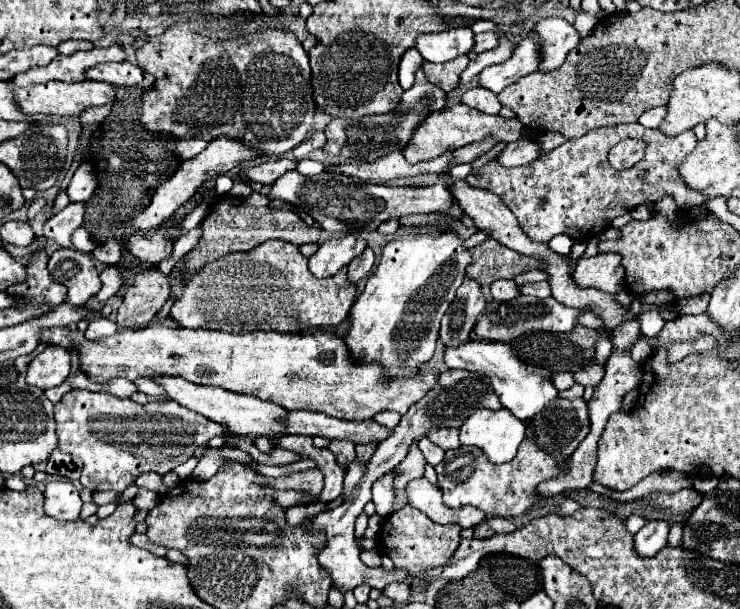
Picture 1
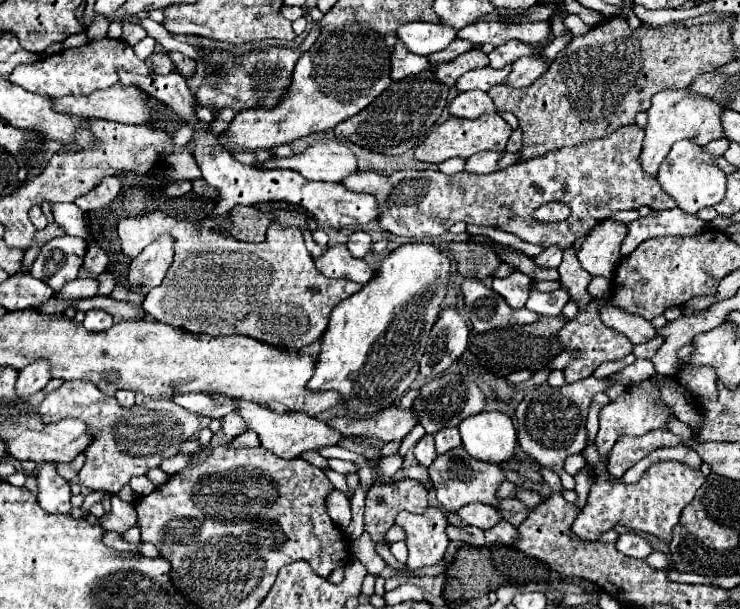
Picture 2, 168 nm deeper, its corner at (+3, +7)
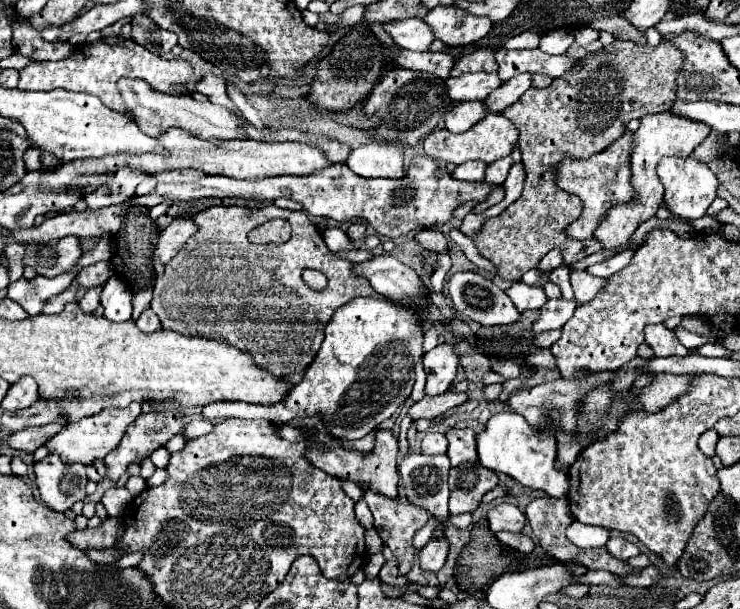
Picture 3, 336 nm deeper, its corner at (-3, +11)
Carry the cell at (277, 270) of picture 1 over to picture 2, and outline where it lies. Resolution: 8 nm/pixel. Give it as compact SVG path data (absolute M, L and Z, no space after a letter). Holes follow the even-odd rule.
M159 210L141 214L135 218L125 218L119 222L121 250L129 258L139 256L139 252L147 244L151 244L155 238L163 234L169 234L175 240L175 258L173 258L173 264L169 266L165 280L161 282L161 286L151 290L143 300L145 312L155 320L177 328L185 328L187 332L195 332L195 334L211 334L211 336L243 334L243 336L253 336L257 340L269 342L273 346L301 350L303 346L315 342L325 332L333 308L341 300L361 290L361 284L357 282L325 278L319 272L315 272L313 258L305 250L305 238L299 228L283 228L279 224L271 224L263 244L245 244L245 242L233 240L231 236L215 234L211 228L213 224L209 226L203 224L199 228L199 224L165 216Z

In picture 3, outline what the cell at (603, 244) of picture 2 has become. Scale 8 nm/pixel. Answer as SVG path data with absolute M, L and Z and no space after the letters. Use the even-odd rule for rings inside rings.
M659 112L659 114L647 114L641 120L639 130L633 134L633 152L631 152L631 186L635 190L635 196L629 204L615 204L605 212L605 220L601 220L599 228L595 230L595 238L603 244L605 250L623 248L629 244L631 234L637 230L639 224L647 222L655 216L659 206L663 204L663 188L659 184L659 176L655 172L659 160L663 156L689 156L697 144L701 144L707 134L709 126L701 122L691 122L687 118L675 116L671 112Z

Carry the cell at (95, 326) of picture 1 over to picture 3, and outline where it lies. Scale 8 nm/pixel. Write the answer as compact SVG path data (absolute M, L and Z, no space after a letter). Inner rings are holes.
M111 276L101 290L101 304L105 308L105 318L111 322L131 320L133 290L119 276Z

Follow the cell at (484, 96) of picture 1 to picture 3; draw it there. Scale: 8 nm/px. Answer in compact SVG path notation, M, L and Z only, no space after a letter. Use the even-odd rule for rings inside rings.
M459 102L445 114L445 128L453 134L467 132L487 114L483 102Z

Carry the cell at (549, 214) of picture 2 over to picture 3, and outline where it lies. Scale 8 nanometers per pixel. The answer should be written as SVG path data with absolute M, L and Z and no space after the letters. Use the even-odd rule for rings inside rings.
M615 40L603 52L587 54L573 72L569 72L563 78L553 80L549 88L543 88L543 90L529 88L515 104L503 110L503 116L507 116L521 134L519 150L521 150L525 172L527 172L525 188L523 188L523 194L513 204L509 204L495 220L485 222L483 230L479 232L475 240L479 254L487 258L489 262L493 262L493 266L497 268L497 274L503 280L519 282L527 270L537 268L539 260L555 248L561 250L565 266L573 266L585 256L591 256L601 250L601 244L597 244L597 240L593 238L573 240L565 234L565 228L581 216L583 204L577 196L557 188L555 170L563 160L587 160L589 156L603 152L607 146L611 146L617 138L623 136L625 124L629 120L643 118L645 114L665 112L675 102L675 90L677 90L675 78L677 78L681 64L683 64L683 54L667 40L661 40L657 48Z

